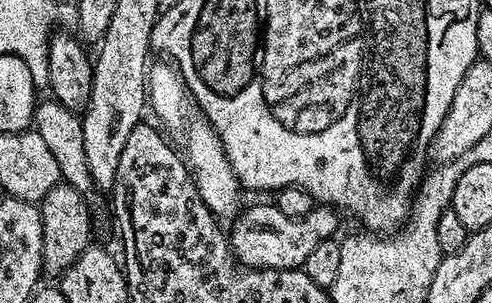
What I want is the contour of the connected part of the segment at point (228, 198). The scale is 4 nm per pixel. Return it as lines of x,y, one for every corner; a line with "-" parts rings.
160,58
160,61
156,65
154,64
146,72
147,103
156,111
163,131
178,145
202,202
206,202
206,206
212,211
213,216
223,218
223,216
229,215
228,217
231,217
237,211
236,199
239,198
240,192
242,193
242,185
226,158
226,150
222,146
218,134
212,129
212,124
204,115
204,111
196,107
192,91
186,86
180,69
176,67
175,63

